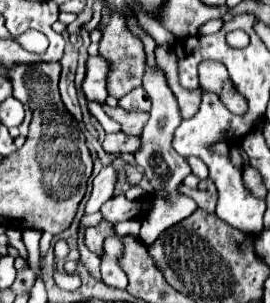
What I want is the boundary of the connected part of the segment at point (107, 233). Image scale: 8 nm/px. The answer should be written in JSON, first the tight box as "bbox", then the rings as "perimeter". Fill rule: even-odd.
{"bbox":[85,221,119,257],"perimeter":[[[101,221],[97,227],[89,227],[85,231],[85,245],[87,245],[89,251],[93,251],[99,257],[103,257],[103,243],[105,243],[107,237],[119,237],[119,235],[115,233],[115,229],[113,229],[111,223]]]}

